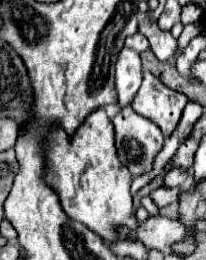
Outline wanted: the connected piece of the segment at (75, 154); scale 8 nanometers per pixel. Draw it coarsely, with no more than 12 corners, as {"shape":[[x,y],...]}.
{"shape":[[104,109],[46,143],[62,209],[106,243],[136,239],[132,175]]}

